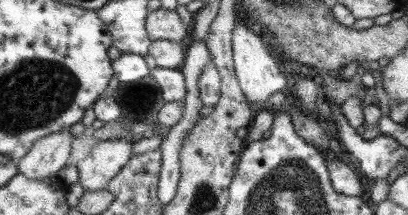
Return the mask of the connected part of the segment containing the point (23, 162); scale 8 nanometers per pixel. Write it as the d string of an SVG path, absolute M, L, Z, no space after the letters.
M61 130L44 137L27 153L17 160L17 167L28 180L42 180L54 176L62 170L69 160L72 136L69 131Z

